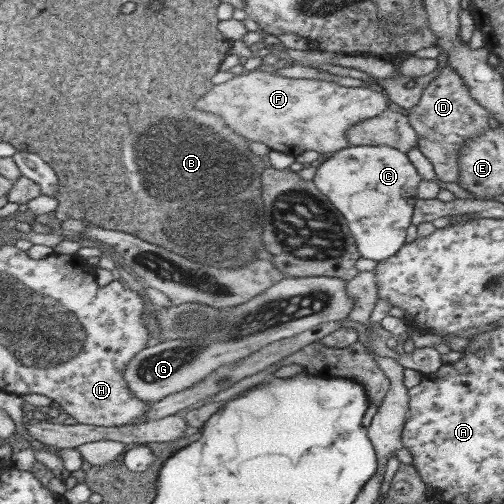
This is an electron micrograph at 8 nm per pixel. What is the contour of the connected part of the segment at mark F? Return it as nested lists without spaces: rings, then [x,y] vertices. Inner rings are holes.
[[[261,68],[216,85],[203,94],[197,107],[222,115],[230,129],[251,142],[263,142],[273,150],[300,156],[306,150],[333,154],[348,147],[350,127],[384,113],[391,106],[383,91],[375,87],[344,87],[322,80],[283,78],[269,68]]]

